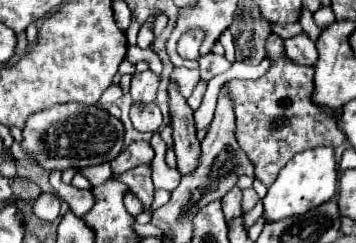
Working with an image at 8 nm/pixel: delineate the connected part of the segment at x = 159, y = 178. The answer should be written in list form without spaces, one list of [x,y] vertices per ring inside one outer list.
[[[155,134],[151,138],[151,146],[155,150],[155,158],[151,162],[151,174],[153,174],[153,184],[155,188],[165,188],[165,190],[175,190],[179,180],[181,180],[181,174],[173,168],[169,168],[165,164],[165,142],[159,138],[159,134]]]

